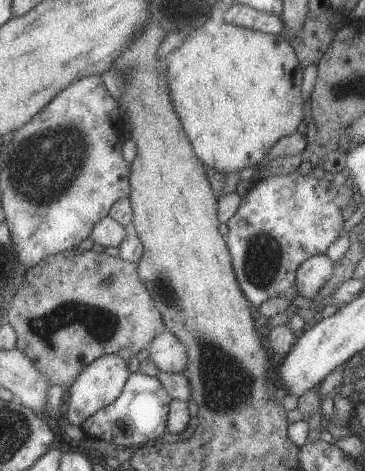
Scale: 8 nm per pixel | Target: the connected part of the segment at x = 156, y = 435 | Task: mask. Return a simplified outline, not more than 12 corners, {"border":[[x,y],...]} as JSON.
{"border":[[129,373],[116,400],[85,418],[87,438],[134,450],[160,440],[170,401]]}

